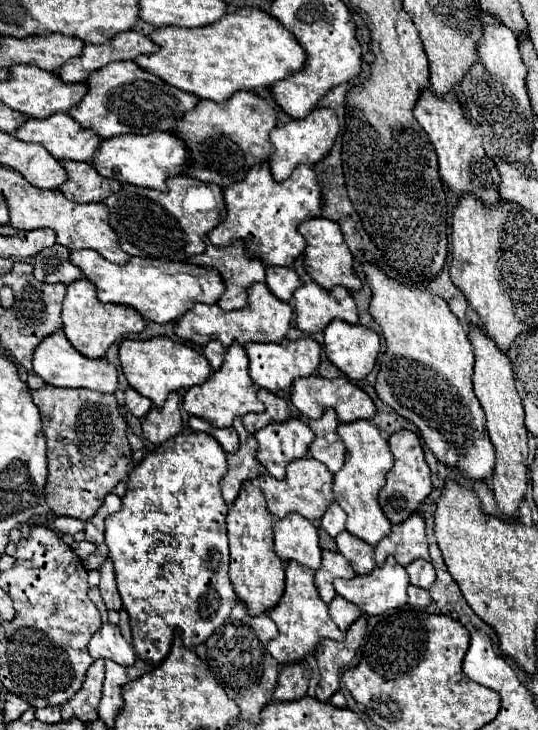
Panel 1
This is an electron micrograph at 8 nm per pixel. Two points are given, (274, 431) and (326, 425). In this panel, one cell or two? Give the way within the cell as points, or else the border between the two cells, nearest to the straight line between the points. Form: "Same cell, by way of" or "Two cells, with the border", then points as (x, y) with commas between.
Two cells, with the border (308, 424), (309, 428), (315, 433), (315, 439), (311, 442), (308, 449), (308, 456)

